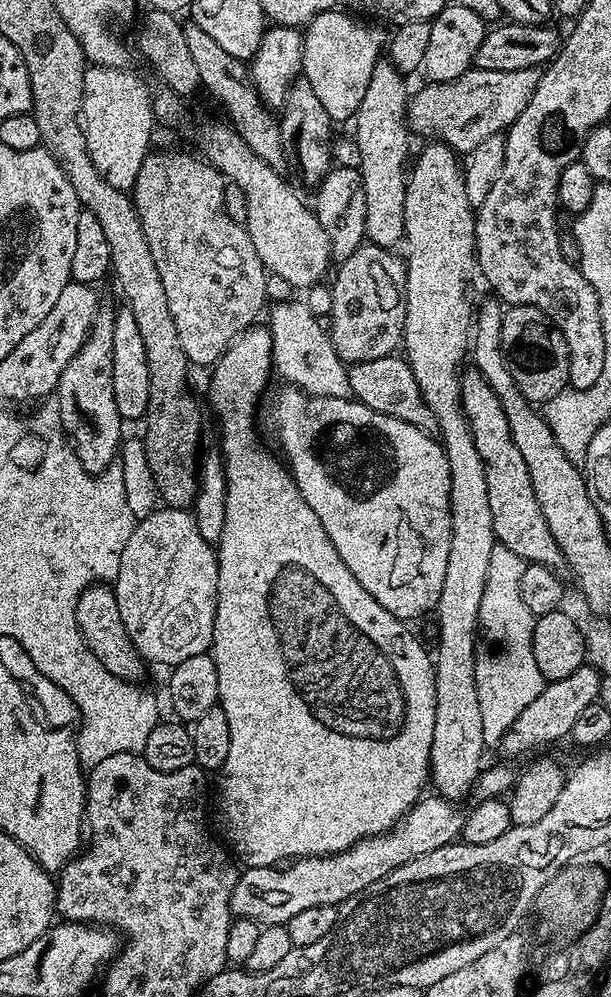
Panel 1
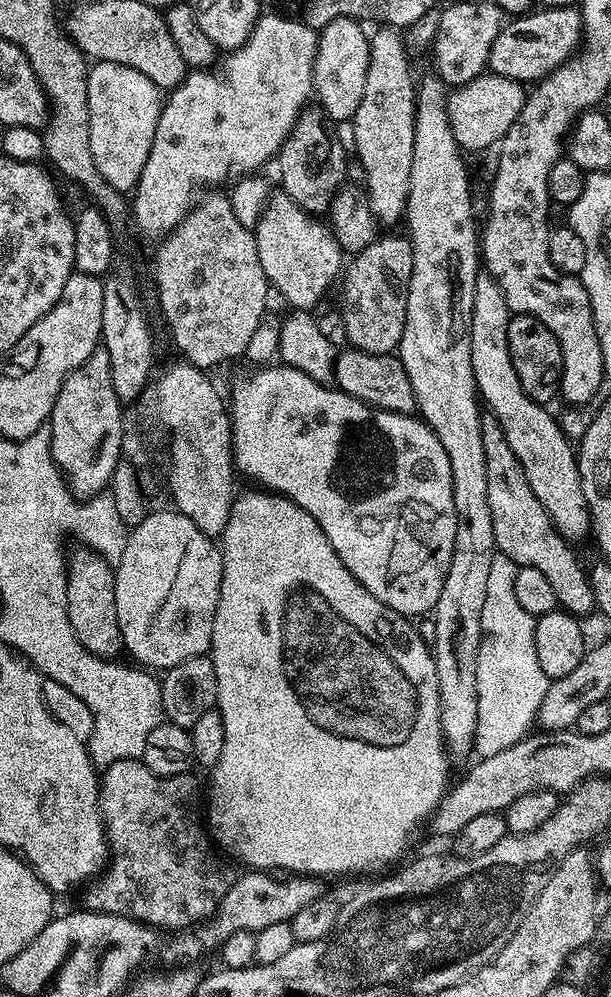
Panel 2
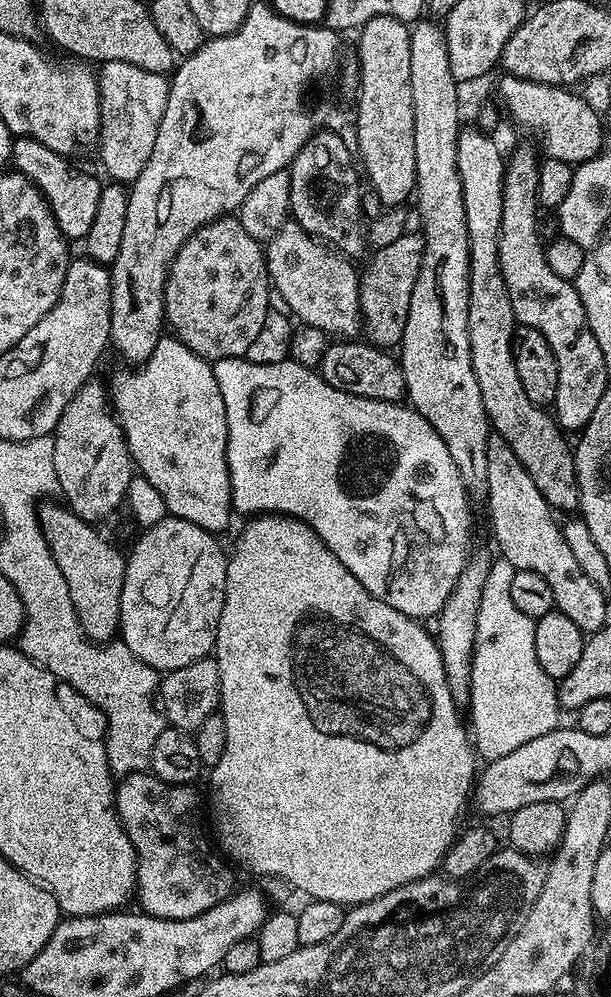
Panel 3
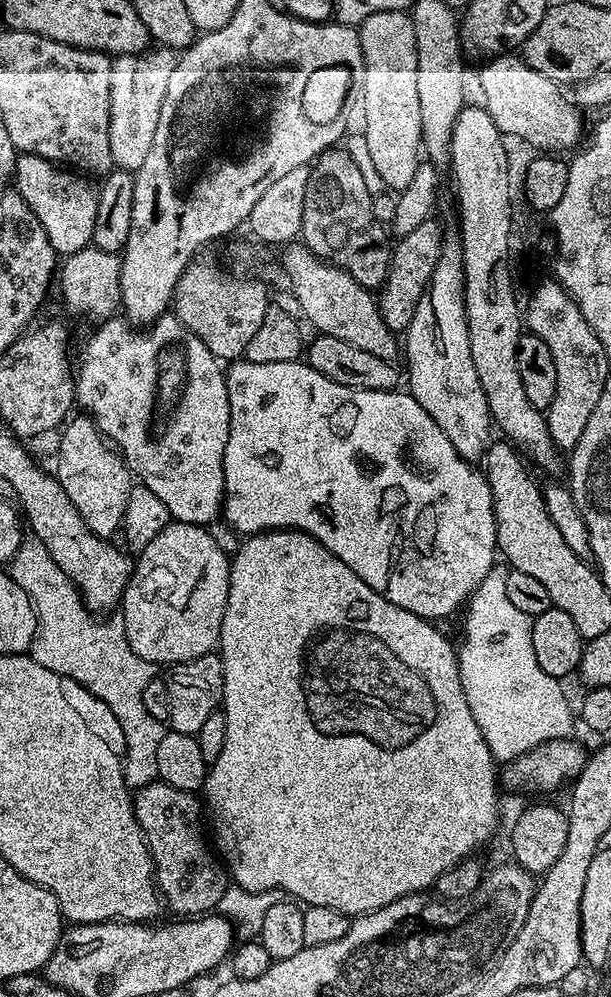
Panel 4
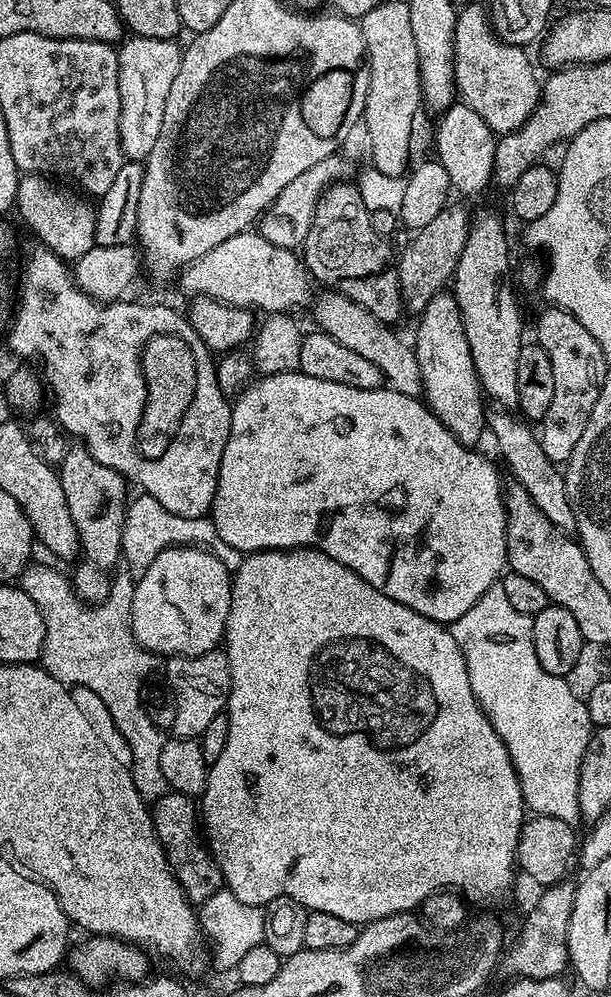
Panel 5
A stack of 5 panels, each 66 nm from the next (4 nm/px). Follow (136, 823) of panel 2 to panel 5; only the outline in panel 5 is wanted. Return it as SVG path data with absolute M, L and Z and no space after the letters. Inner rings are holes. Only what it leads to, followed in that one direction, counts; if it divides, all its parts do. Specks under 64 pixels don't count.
M167 791L150 808L154 830L164 847L172 872L193 905L199 906L220 888L225 887L224 875L211 851L202 843L202 824L198 819L198 804L191 796Z

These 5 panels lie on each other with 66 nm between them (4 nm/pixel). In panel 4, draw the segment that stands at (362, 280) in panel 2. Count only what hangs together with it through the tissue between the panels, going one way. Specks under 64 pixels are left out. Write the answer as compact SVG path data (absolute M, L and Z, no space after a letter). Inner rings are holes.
M429 218L422 222L422 226L418 226L418 230L410 230L410 234L399 237L395 243L396 250L394 246L387 276L378 292L378 305L381 318L389 330L400 334L410 326L414 310L418 310L418 302L434 274L434 266L440 257L442 235L440 236L440 228L435 224L435 219Z

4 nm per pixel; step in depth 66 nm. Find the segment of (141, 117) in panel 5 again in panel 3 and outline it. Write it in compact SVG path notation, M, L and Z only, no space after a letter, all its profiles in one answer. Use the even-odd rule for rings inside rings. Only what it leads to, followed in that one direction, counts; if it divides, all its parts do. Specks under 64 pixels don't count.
M103 62L98 68L100 82L100 143L98 157L113 181L125 186L142 174L142 166L150 162L154 138L166 110L170 83L167 75L130 66L130 62Z

